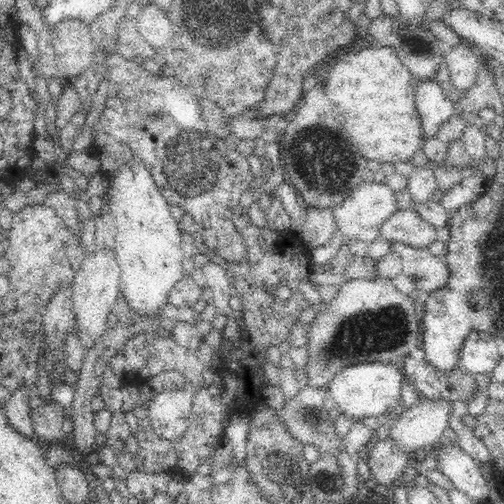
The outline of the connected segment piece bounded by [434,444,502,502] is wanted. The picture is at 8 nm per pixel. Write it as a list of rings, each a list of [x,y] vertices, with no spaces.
[[[447,445],[434,455],[438,459],[438,470],[448,476],[455,489],[468,495],[472,502],[502,499],[495,481],[482,477],[478,461],[458,445]]]

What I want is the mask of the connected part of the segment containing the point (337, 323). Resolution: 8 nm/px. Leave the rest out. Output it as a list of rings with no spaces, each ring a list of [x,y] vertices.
[[[379,275],[372,280],[348,280],[335,297],[316,311],[315,317],[308,328],[308,342],[305,346],[308,351],[306,364],[307,387],[329,387],[335,375],[354,364],[362,362],[381,363],[384,365],[398,363],[410,356],[410,352],[422,346],[421,321],[414,311],[413,298],[403,294],[396,288],[394,279]]]

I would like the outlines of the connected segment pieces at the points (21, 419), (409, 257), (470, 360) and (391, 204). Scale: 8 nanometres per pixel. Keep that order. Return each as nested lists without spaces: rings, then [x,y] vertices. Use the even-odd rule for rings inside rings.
[[[27,383],[22,388],[12,391],[10,398],[4,405],[4,413],[6,413],[7,423],[10,428],[26,438],[33,438],[34,436],[32,409],[29,401],[36,396],[36,386]]]
[[[389,242],[393,250],[404,262],[404,274],[410,276],[413,288],[418,292],[434,292],[446,284],[450,271],[443,257],[430,253],[428,248],[412,248],[401,242]]]
[[[473,331],[464,342],[459,367],[474,376],[491,375],[501,360],[496,338],[481,331]]]
[[[362,183],[356,186],[354,190],[342,201],[333,207],[333,216],[337,232],[343,234],[348,241],[360,240],[360,242],[374,242],[380,239],[380,228],[394,214],[399,210],[396,207],[395,193],[386,184]]]

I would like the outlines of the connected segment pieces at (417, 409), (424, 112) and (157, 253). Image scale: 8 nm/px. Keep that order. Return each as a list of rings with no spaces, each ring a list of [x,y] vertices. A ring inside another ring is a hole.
[[[427,397],[423,399],[401,414],[391,428],[391,444],[396,443],[406,455],[432,447],[449,427],[454,402],[447,398],[436,401]]]
[[[438,78],[418,81],[416,86],[416,108],[422,120],[423,136],[436,137],[438,128],[454,115],[454,103],[444,93]]]
[[[139,158],[128,160],[109,179],[109,203],[105,210],[120,226],[116,236],[117,263],[121,269],[119,289],[128,306],[138,316],[147,314],[162,320],[160,309],[168,304],[168,292],[185,277],[181,245],[183,233],[174,221],[167,200],[161,195],[143,162]]]

